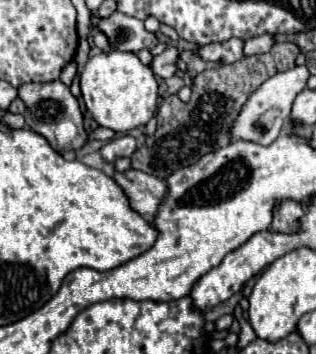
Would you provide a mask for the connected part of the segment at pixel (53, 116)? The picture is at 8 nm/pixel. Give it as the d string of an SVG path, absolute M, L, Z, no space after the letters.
M53 80L47 84L23 84L19 86L19 98L27 106L27 126L33 132L41 134L57 152L61 152L61 146L55 140L55 126L61 120L75 122L79 134L85 136L79 102L61 80Z

